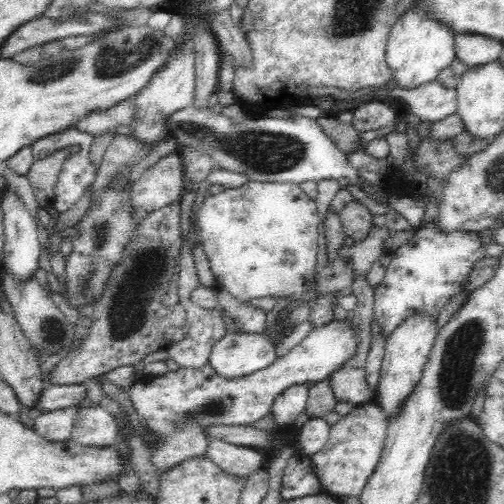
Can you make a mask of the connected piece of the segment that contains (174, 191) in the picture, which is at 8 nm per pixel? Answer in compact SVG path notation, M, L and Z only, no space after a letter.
M178 152L157 160L130 189L130 209L142 208L146 213L181 200L183 170Z

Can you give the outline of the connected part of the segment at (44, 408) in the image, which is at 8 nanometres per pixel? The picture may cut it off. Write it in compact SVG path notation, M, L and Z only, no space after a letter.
M86 383L48 386L44 388L41 394L38 406L32 409L38 410L38 414L42 414L52 410L77 406L87 396L88 388L86 387Z

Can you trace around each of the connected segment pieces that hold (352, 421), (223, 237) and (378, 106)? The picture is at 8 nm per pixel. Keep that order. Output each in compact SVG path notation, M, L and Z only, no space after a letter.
M366 402L354 406L350 414L342 416L330 427L328 442L320 452L312 456L315 472L324 492L337 499L361 496L366 482L378 467L388 421L388 415L380 405Z
M250 179L244 186L228 188L221 194L206 195L198 210L197 231L200 245L210 262L217 287L241 301L262 297L295 296L290 302L297 305L308 294L317 260L318 235L322 223L316 202L298 184L289 182L260 182Z
M368 100L352 110L353 127L359 132L378 130L391 122L397 122L398 113L381 100Z

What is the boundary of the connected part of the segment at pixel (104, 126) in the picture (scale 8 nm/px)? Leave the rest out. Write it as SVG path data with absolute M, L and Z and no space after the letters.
M136 96L125 98L103 111L93 110L85 117L75 120L73 127L76 130L88 132L94 136L104 136L116 130L118 126L132 126L134 124L134 105Z

